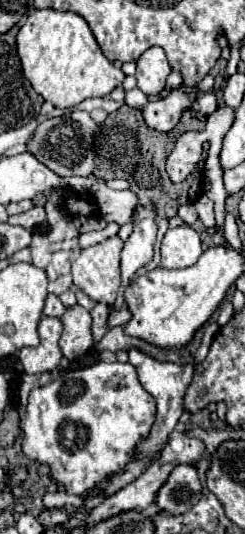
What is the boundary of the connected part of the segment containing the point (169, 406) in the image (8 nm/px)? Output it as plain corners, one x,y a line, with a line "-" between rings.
129,347
127,353
129,353
129,363
135,365
135,369
137,369
137,373
139,373
139,381
141,381
141,385
143,385
143,387
155,397
155,401
157,401
157,421
155,421
155,425
153,425
149,437
137,445
137,461
129,463
125,473
113,477
113,479
101,483
97,489
89,491
89,495
97,495
101,489
103,489
107,495
113,495
113,493
117,493
119,489
123,489
125,485
129,485
131,481
135,481
135,479
137,479
137,477
139,477
139,475
151,465
151,457
153,457
153,453
165,447
169,433
175,429
179,417
183,415
183,395
185,395
185,389
189,387
191,377
193,377
194,374
195,365
187,365
187,363
177,365
177,363
169,363
169,361
159,361
159,359
147,355
145,351
137,349
137,347

